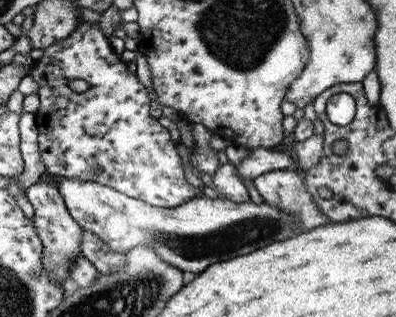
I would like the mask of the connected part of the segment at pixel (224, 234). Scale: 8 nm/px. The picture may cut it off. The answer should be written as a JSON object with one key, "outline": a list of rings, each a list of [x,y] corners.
{"outline":[[[75,177],[55,180],[55,188],[71,219],[83,231],[92,233],[109,251],[125,255],[133,248],[148,246],[163,263],[195,274],[214,262],[249,254],[301,233],[296,219],[263,200],[260,204],[250,199],[237,203],[221,196],[217,199],[197,196],[179,206],[156,207],[114,188]]]}

